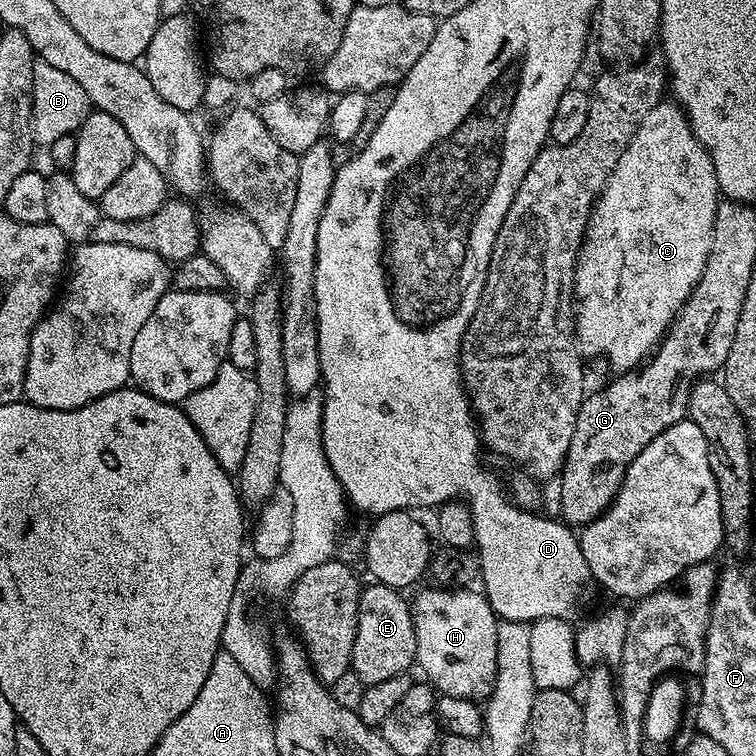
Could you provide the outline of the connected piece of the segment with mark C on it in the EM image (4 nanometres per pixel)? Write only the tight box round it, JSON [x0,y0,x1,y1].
[574,102,721,373]

